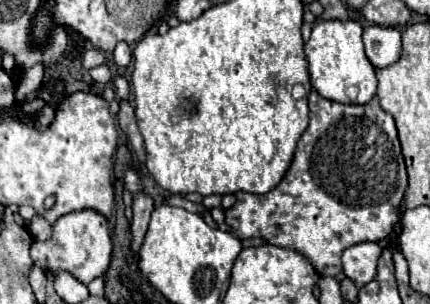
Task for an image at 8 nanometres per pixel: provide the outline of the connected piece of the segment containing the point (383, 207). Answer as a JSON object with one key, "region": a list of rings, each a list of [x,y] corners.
{"region":[[[316,90],[308,94],[310,124],[302,134],[294,160],[282,182],[266,194],[236,192],[236,204],[224,210],[230,234],[238,238],[262,238],[268,244],[302,252],[320,276],[336,276],[342,272],[340,254],[348,246],[360,242],[384,240],[398,222],[400,204],[408,188],[406,164],[398,140],[394,118],[384,112],[374,96],[368,104],[340,104],[326,100]]]}

